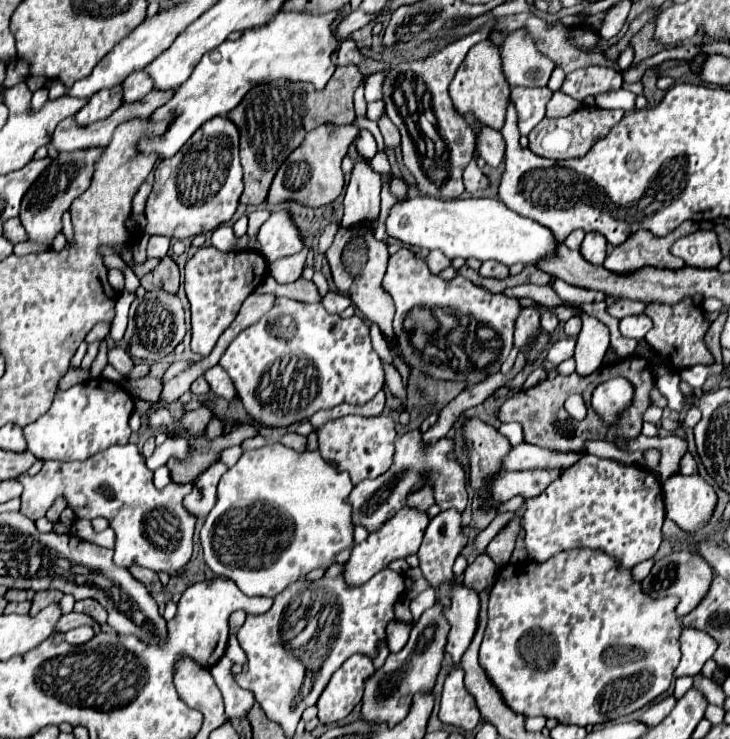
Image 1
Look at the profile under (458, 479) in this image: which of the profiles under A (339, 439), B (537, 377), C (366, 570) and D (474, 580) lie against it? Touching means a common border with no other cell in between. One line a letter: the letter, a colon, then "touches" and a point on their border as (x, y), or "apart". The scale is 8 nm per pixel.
A: touches (385, 471)
B: apart
C: touches (388, 520)
D: apart

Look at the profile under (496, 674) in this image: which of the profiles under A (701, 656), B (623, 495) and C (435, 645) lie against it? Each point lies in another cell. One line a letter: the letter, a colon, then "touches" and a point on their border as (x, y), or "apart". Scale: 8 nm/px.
A: touches (680, 651)
B: touches (589, 548)
C: apart

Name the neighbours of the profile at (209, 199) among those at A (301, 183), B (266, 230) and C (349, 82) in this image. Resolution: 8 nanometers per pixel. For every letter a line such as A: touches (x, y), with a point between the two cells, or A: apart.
A: apart
B: apart
C: touches (238, 154)

